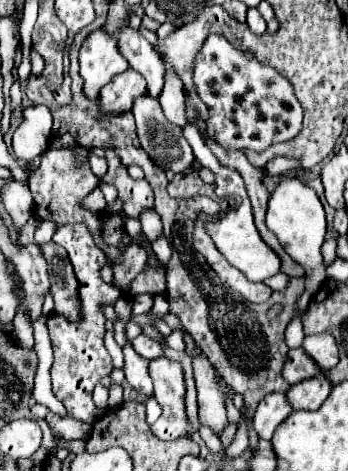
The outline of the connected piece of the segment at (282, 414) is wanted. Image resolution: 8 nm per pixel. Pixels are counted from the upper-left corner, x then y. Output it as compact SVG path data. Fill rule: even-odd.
M268 393L256 409L254 429L262 439L270 439L274 429L292 413L292 405L288 403L286 393Z

